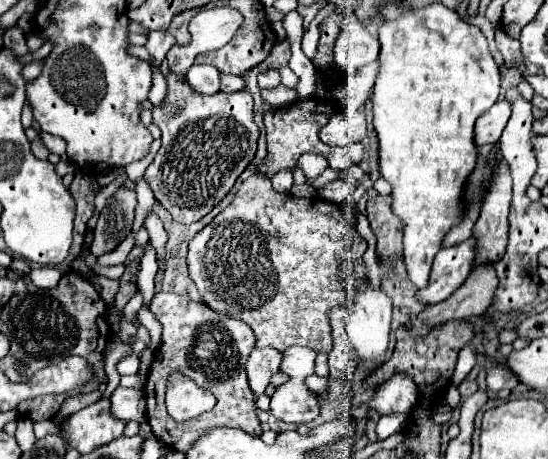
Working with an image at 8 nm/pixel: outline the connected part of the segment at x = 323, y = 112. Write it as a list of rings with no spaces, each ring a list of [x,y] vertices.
[[[310,97],[310,99],[296,99],[294,103],[286,105],[286,107],[278,107],[278,109],[270,109],[264,113],[264,125],[266,125],[266,141],[268,141],[268,155],[266,159],[262,159],[256,165],[256,173],[266,175],[268,179],[274,177],[280,171],[288,171],[294,169],[296,159],[304,153],[304,151],[312,151],[312,153],[320,153],[328,159],[330,169],[334,171],[344,171],[354,163],[360,163],[360,159],[364,159],[364,145],[356,143],[354,147],[328,147],[318,139],[318,131],[328,123],[328,119],[336,113],[336,103],[332,103],[330,99],[324,97]]]

